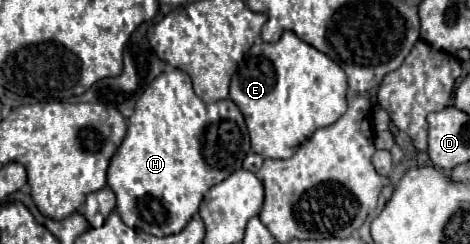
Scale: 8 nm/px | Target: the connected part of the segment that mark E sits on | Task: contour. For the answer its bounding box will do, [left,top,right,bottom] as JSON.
[230,31,346,159]

